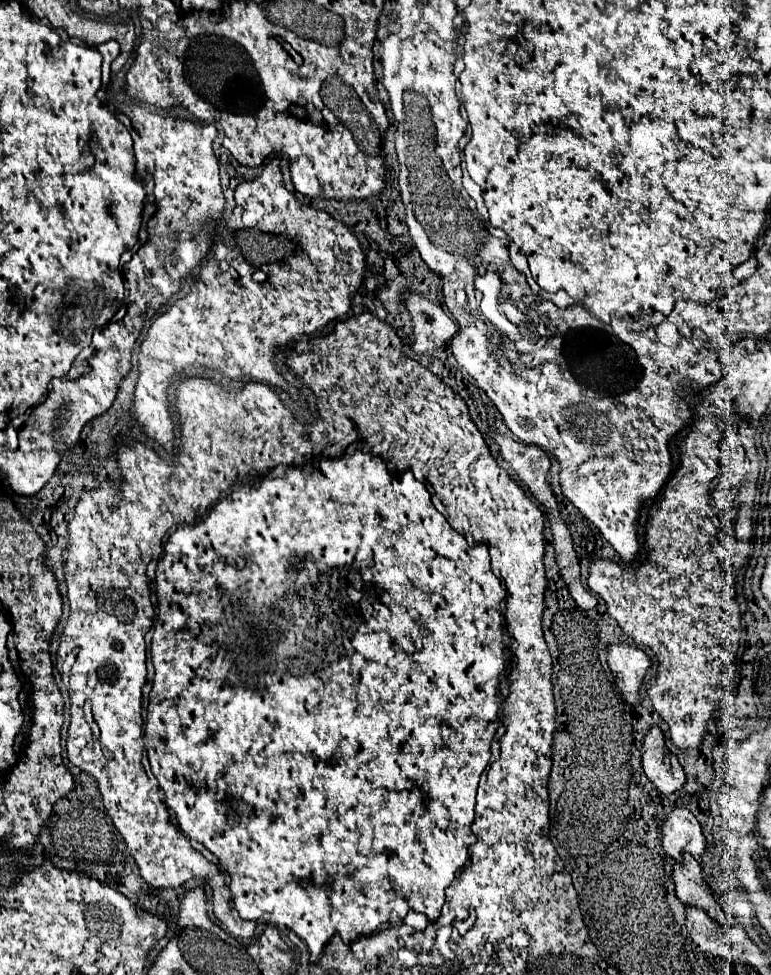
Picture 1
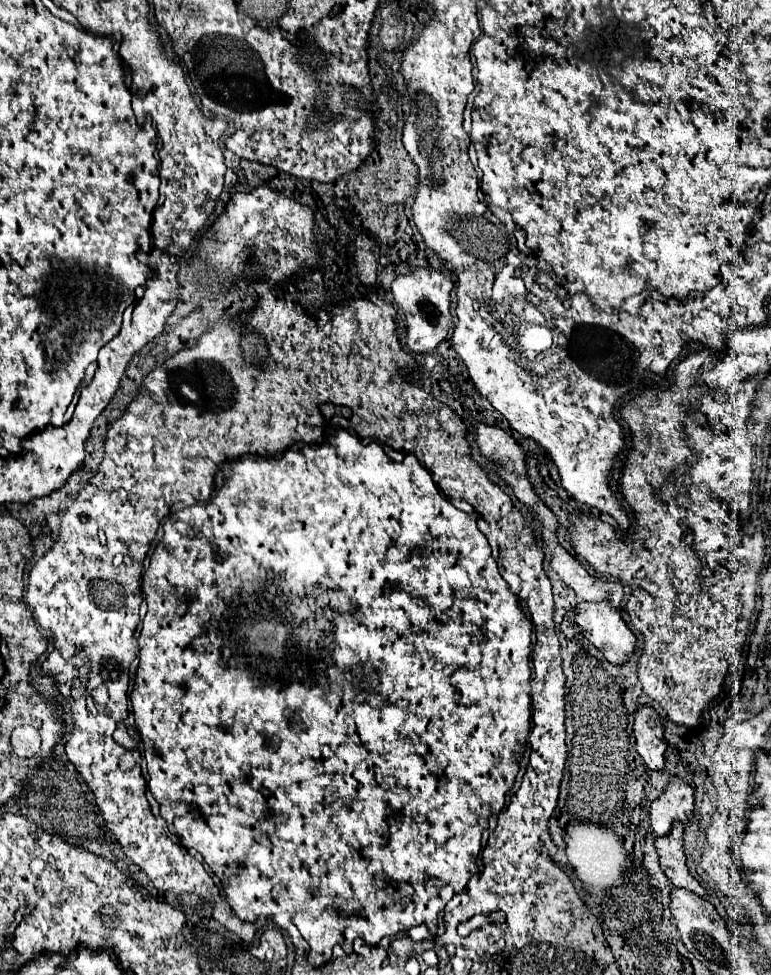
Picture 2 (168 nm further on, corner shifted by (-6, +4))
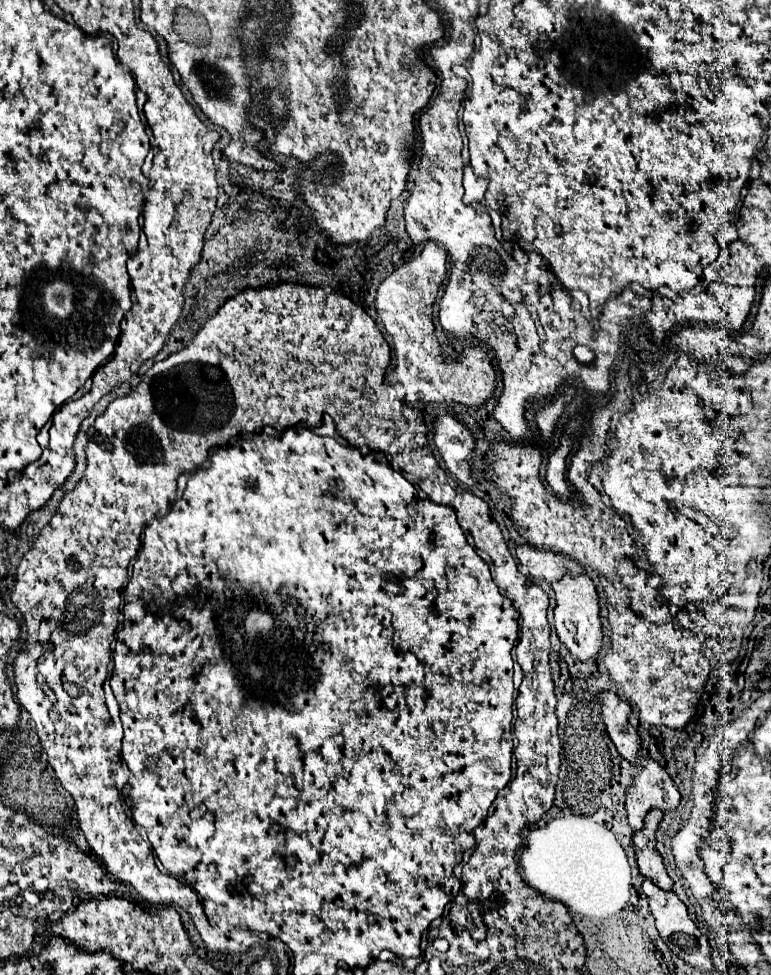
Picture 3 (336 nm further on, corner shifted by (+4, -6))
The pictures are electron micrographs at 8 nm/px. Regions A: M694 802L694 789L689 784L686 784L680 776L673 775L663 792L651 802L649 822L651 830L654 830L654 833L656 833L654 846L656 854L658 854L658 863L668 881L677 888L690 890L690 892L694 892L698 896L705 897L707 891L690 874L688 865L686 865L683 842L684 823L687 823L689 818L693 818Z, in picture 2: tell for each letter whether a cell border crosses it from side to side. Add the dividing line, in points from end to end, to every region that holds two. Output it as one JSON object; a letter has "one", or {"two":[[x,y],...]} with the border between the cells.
{"A":{"two":[[683,823],[676,818],[670,824],[668,833],[656,837]]}}

